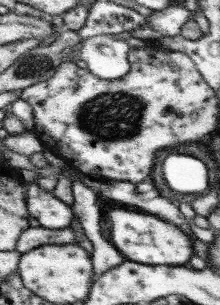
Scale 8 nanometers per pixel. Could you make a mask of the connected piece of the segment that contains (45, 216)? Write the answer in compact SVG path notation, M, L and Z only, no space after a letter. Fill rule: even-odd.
M23 182L27 189L29 216L49 229L65 229L73 223L75 213L67 203L57 199L52 192L41 189L34 182Z

